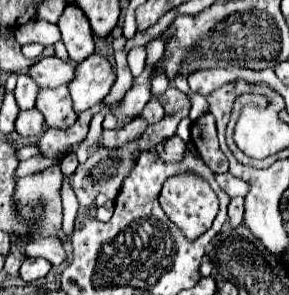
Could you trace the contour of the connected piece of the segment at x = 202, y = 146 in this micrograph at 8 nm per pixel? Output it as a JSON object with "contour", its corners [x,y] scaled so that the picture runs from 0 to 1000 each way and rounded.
{"contour":[[[706,386],[657,427],[664,447],[664,488],[678,495],[699,542],[747,583],[789,583],[789,536],[754,495],[747,468],[747,407],[734,386]]]}

